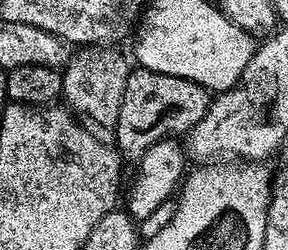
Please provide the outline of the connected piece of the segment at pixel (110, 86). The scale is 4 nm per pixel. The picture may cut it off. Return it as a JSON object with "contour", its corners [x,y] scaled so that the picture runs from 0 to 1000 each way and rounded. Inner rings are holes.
{"contour":[[[306,180],[288,192],[281,220],[253,216],[219,272],[222,360],[215,396],[226,416],[281,480],[309,496],[337,492],[347,508],[399,512],[410,452],[424,420],[424,388],[438,356],[451,256],[361,180]]]}

